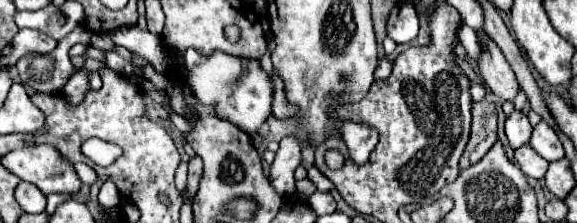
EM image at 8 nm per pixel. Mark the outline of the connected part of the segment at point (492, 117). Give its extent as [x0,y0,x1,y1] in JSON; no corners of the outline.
[460,98,496,170]

